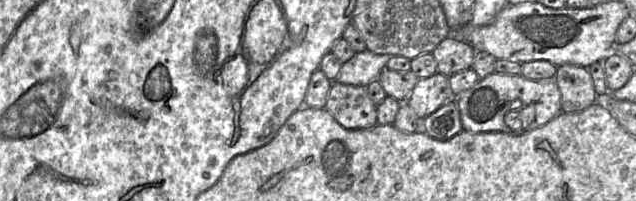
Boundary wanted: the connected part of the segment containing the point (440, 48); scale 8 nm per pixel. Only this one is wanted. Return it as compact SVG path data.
M455 37L445 38L432 51L437 72L446 76L471 68L475 53L470 44Z

